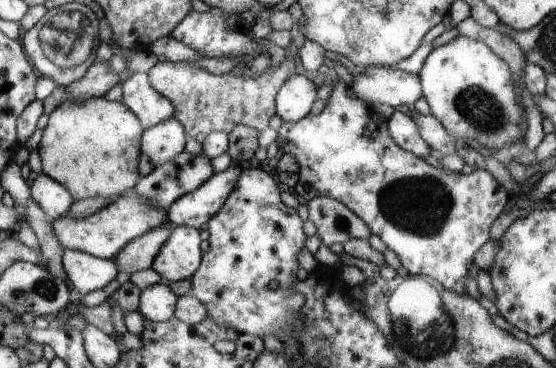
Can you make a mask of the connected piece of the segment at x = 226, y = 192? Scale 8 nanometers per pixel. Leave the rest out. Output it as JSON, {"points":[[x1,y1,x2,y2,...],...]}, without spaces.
{"points":[[232,163,225,171,215,172,195,191,176,199,168,207,168,219,175,226,204,229,222,207,226,197,231,195,242,169]]}

